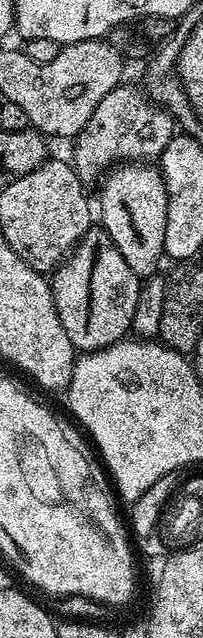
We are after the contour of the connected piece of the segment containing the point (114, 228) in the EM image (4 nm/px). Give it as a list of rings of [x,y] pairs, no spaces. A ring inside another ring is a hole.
[[[123,164],[116,165],[102,179],[99,190],[99,202],[97,198],[97,218],[103,221],[107,229],[106,237],[111,237],[110,245],[121,256],[125,256],[125,264],[133,268],[133,272],[140,280],[154,278],[160,273],[159,261],[165,258],[165,224],[167,223],[167,193],[163,183],[163,175],[151,164]]]

